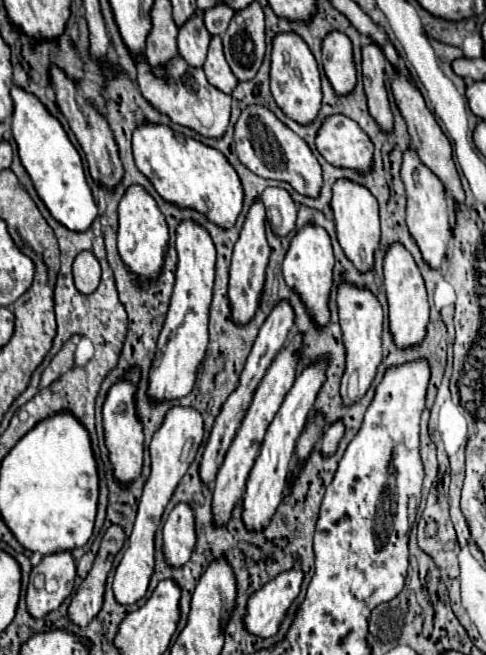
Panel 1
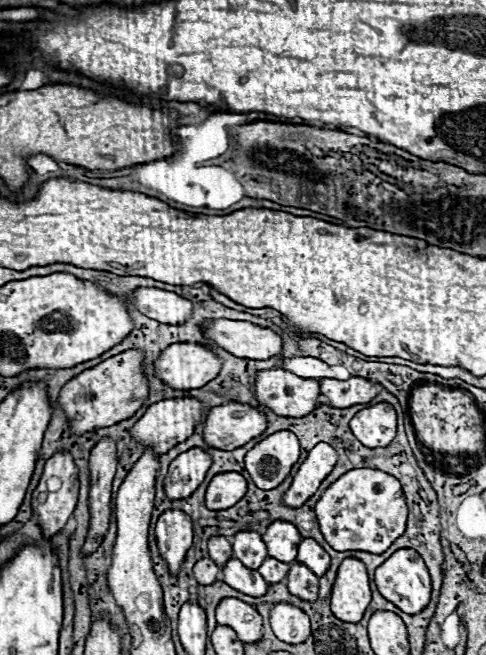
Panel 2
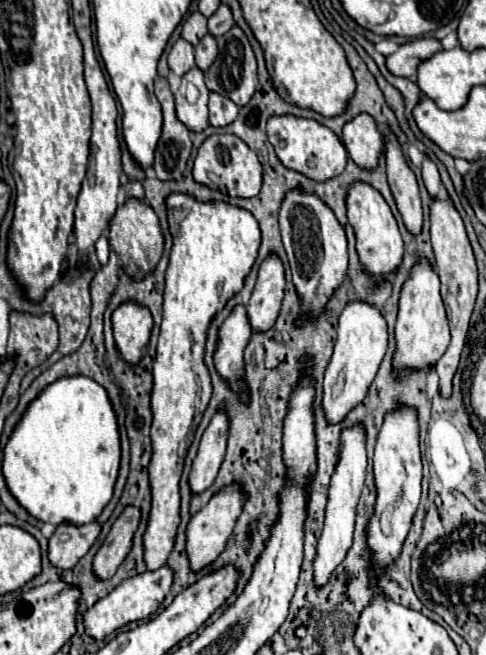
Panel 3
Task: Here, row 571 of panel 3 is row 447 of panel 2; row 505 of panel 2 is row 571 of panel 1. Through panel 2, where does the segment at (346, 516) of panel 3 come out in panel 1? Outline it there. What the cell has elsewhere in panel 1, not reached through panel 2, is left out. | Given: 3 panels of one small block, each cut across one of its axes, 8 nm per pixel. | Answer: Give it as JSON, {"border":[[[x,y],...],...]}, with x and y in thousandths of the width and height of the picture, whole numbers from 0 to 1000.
{"border":[[[601,867],[601,873],[580,873],[539,901],[531,901],[510,916],[510,931],[502,940],[510,965],[535,974],[568,971],[576,962],[576,950],[617,907],[621,882],[626,873],[617,873],[617,867]]]}

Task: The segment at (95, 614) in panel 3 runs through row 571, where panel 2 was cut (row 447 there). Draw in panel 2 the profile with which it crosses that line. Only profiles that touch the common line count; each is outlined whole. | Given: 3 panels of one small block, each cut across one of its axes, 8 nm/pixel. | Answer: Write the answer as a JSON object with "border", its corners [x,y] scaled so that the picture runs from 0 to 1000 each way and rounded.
{"border":[[[350,608],[350,611],[321,614],[272,650],[272,666],[276,666],[276,672],[296,675],[300,681],[317,681],[317,687],[325,693],[337,693],[337,690],[346,690],[346,684],[379,675],[383,669],[391,669],[399,663],[407,644],[416,641],[416,623],[420,623],[420,617],[403,608]]]}

